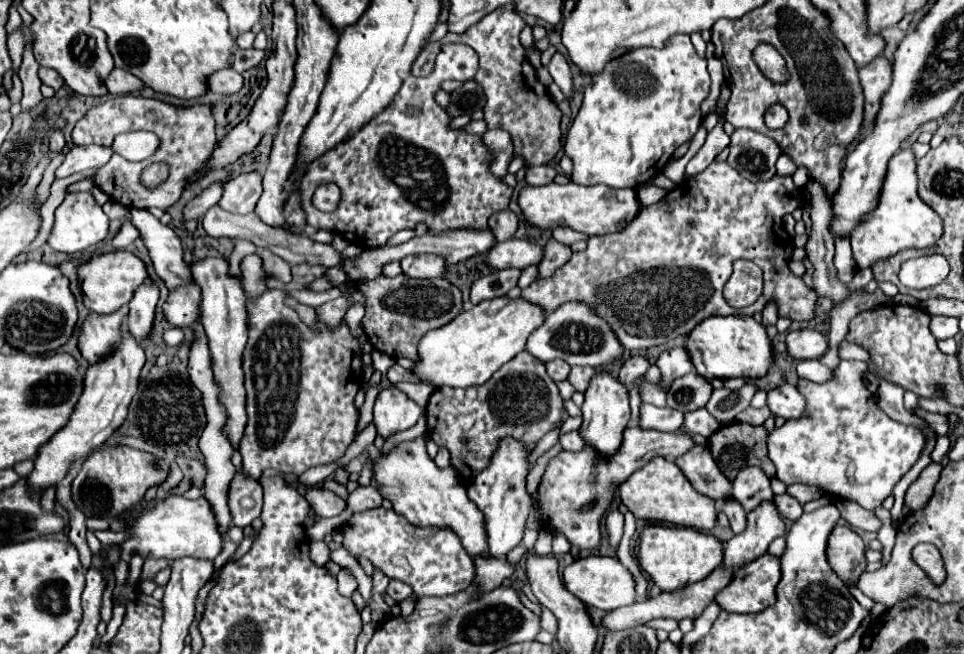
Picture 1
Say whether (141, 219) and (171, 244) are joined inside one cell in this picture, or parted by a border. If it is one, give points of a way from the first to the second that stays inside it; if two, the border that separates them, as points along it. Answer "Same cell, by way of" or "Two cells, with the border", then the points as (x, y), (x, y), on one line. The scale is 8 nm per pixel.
Same cell, by way of (156, 235)

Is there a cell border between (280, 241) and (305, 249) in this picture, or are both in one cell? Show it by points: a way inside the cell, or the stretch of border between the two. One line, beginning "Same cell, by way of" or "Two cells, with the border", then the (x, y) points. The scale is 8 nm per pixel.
Same cell, by way of (292, 246)

